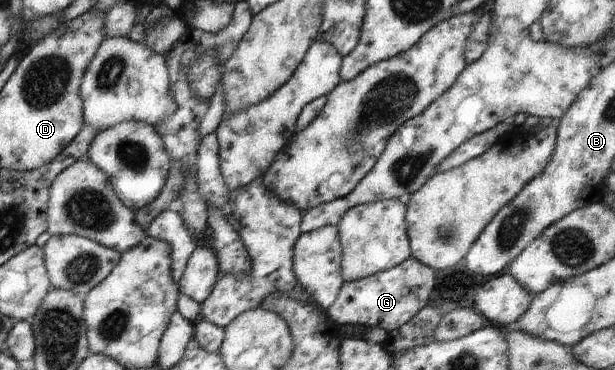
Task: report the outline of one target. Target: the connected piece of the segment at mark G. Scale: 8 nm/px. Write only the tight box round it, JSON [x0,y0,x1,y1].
[326,256,435,332]

